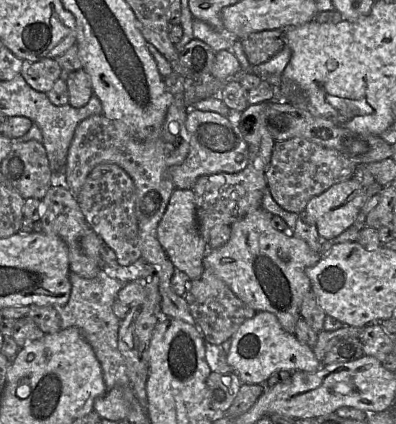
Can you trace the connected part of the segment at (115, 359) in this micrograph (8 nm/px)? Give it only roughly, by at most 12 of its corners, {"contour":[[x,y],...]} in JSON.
{"contour":[[70,271],[61,329],[81,331],[107,391],[128,385],[113,303],[123,283]]}

